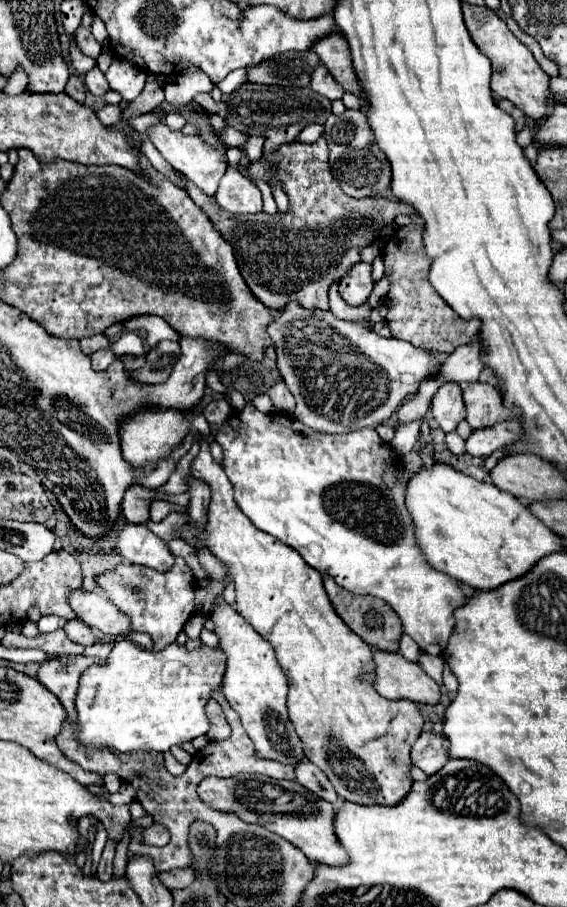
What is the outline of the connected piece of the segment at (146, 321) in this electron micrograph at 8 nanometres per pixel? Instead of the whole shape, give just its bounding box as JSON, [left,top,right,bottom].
[124,316,180,346]

